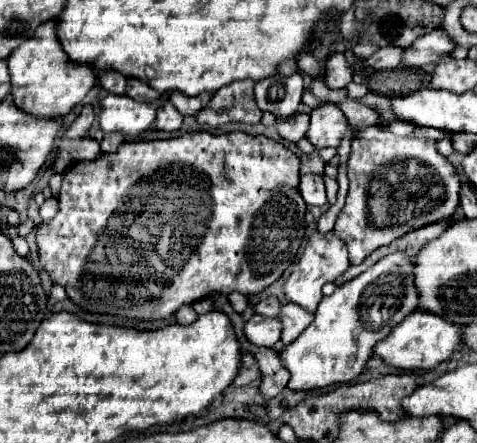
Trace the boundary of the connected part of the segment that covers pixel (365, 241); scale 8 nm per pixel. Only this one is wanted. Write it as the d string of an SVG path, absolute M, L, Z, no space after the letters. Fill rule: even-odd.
M380 124L354 134L348 180L350 190L336 218L334 234L348 246L350 264L360 264L378 246L390 244L404 232L450 218L458 206L458 172L448 158L438 152L436 142L428 138L398 138ZM374 184L392 186L378 186L374 190Z

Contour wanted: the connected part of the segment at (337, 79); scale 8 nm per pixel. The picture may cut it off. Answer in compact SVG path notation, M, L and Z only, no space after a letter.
M334 52L326 62L326 86L346 88L352 82L354 72L348 68L342 52Z

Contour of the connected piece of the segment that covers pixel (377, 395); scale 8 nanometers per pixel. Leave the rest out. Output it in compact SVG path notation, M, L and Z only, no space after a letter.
M414 374L384 376L352 386L340 386L326 396L330 408L362 408L374 410L386 422L406 418L402 410L402 398L410 396L418 388Z

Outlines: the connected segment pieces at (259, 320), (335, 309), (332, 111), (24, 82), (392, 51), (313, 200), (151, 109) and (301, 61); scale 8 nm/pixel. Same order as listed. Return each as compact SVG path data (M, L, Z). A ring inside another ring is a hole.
M254 314L244 326L244 334L256 346L274 346L280 340L280 324L282 322L276 316L266 318L262 314Z
M396 250L360 276L336 286L332 296L324 296L316 308L314 322L292 344L282 348L282 362L292 374L288 388L312 390L358 378L372 358L374 344L384 340L416 308L414 260L404 250Z
M328 102L310 112L310 128L306 132L306 138L314 144L316 150L326 146L338 146L348 128L350 124L340 106Z
M54 20L40 24L34 36L8 56L8 68L12 82L10 94L14 96L14 102L40 118L66 116L76 104L82 102L98 80L90 68L82 68L80 64L70 64L70 60L66 60L66 52L62 52L62 46L58 44L58 26Z
M386 46L386 48L380 48L376 54L372 54L370 58L366 58L364 64L372 66L374 70L392 70L402 66L402 52L404 48Z
M306 174L300 178L300 194L310 206L324 206L326 204L326 188L322 176Z
M112 92L100 102L100 128L104 132L124 132L126 136L140 136L154 124L156 112L166 100L168 94L162 94L154 102L142 102L126 94L114 96Z
M304 52L302 56L298 56L298 68L300 68L304 74L318 76L318 74L322 72L322 62L318 62L318 60L312 58L308 52Z

